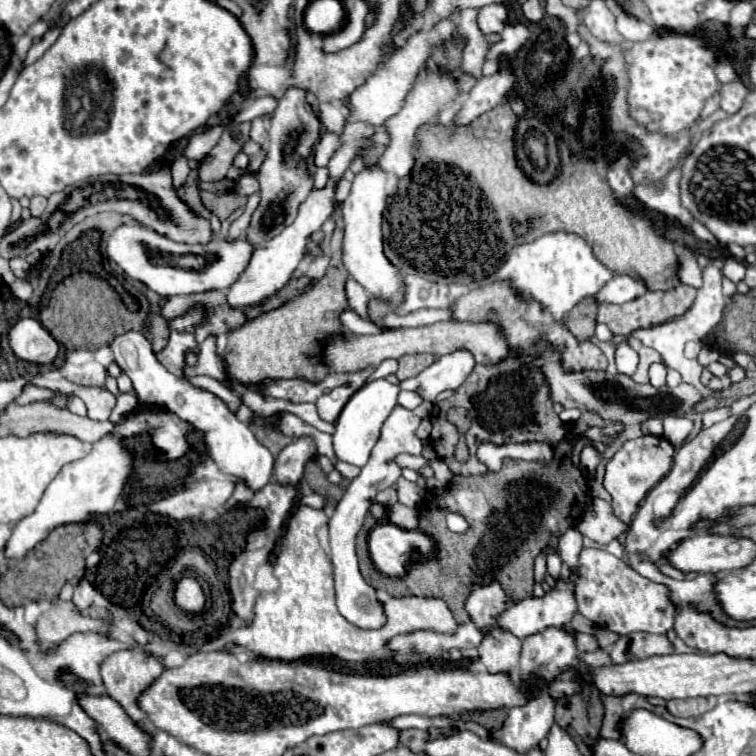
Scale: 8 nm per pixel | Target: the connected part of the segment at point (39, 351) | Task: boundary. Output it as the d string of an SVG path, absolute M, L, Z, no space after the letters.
M32 318L20 320L10 330L10 346L18 358L36 364L48 364L58 354L58 342L38 320Z

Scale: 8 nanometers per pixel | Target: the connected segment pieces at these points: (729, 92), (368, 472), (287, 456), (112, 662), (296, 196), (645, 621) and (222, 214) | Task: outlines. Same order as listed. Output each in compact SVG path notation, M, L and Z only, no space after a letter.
M740 80L720 84L720 108L728 114L736 114L744 104L746 94L748 94L748 88Z
M400 404L390 412L390 416L384 420L382 424L382 432L380 438L374 446L374 450L370 452L370 462L366 466L362 466L360 474L348 484L344 496L340 498L340 502L336 504L336 512L330 518L330 560L334 566L334 582L336 582L336 604L340 614L360 626L360 628L380 628L386 622L386 616L382 612L382 606L376 598L376 590L364 582L360 570L358 570L358 560L356 560L356 552L354 552L354 540L356 534L362 528L364 516L368 514L370 506L376 502L376 494L380 490L392 488L398 478L402 476L402 468L396 464L396 456L402 452L408 454L420 454L422 452L422 442L416 436L416 428L420 424L420 418L412 410L402 408Z
M300 438L298 442L286 446L274 462L274 482L290 482L290 486L296 486L304 474L304 464L308 458L312 458L314 446L310 438Z
M118 650L110 654L102 664L102 680L106 686L106 694L120 702L120 706L128 712L132 720L142 724L142 718L146 718L146 714L136 706L136 700L162 674L162 670L164 666L152 654L146 654L142 650Z
M288 88L278 108L274 110L270 130L268 130L268 148L266 160L256 172L260 182L260 204L252 214L252 222L248 226L248 240L254 244L262 244L276 234L280 234L294 218L298 216L298 206L308 198L310 190L314 190L314 180L308 174L306 158L312 154L312 146L320 140L320 120L316 114L310 114L306 108L306 98L302 88Z
M584 548L580 552L576 582L578 612L592 620L594 624L608 628L620 636L630 632L652 632L666 634L674 628L676 604L670 600L670 590L664 584L656 584L636 570L632 570L624 560L608 554L606 550Z
M200 192L200 198L202 198L204 206L212 214L216 214L220 220L226 220L234 210L238 210L246 204L246 198L238 196L234 192L228 192L228 194L222 194L222 196L216 196L216 194L210 194L210 192Z

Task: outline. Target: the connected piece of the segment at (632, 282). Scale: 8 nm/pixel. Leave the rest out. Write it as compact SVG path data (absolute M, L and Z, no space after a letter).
M618 274L614 276L594 298L598 304L610 302L610 304L624 304L630 302L646 292L646 284L640 278L628 276L628 274Z

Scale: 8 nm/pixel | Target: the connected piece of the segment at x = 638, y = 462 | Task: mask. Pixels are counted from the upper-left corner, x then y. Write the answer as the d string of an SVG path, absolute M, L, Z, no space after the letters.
M650 434L624 442L622 448L612 456L612 460L606 464L604 488L612 496L614 514L622 522L630 524L630 518L636 514L642 498L670 472L672 456L674 456L674 446L664 436L650 436Z

